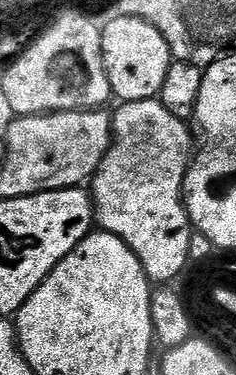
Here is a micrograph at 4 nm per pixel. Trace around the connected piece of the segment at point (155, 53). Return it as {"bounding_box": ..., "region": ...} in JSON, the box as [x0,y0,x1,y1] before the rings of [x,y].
{"bounding_box":[102,17,172,103],"region":[[[114,17],[111,20],[102,27],[102,52],[113,98],[131,103],[161,96],[164,77],[168,77],[172,62],[168,41],[143,19]]]}

